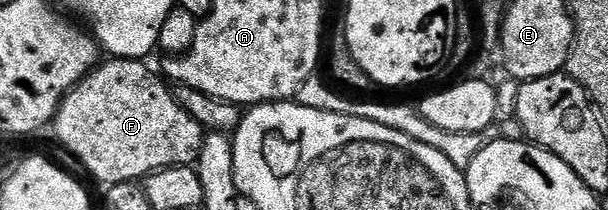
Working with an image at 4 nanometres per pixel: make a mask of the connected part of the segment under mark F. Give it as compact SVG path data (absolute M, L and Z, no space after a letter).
M111 57L106 61L92 69L59 104L53 120L56 137L103 185L142 181L165 167L194 164L205 129L163 88L164 80L137 59Z

